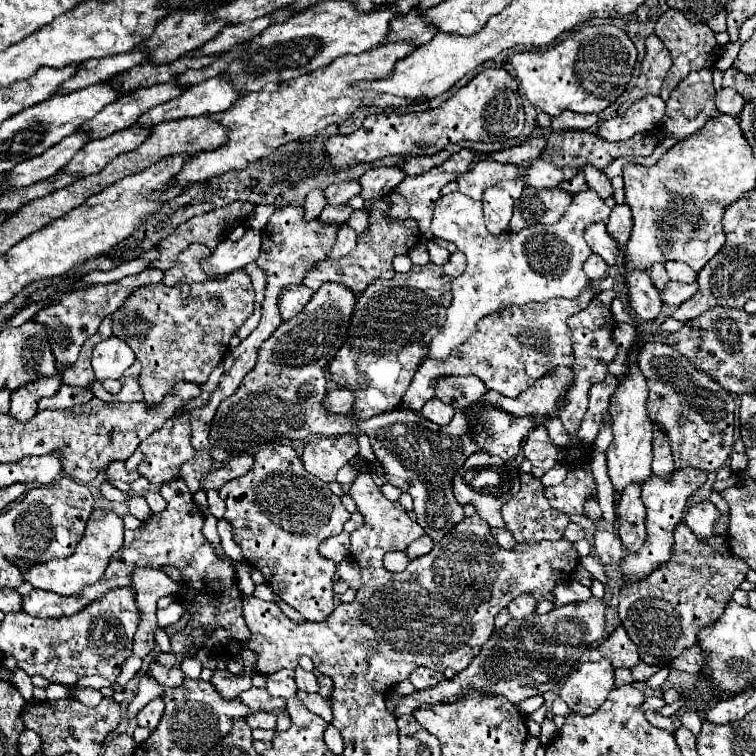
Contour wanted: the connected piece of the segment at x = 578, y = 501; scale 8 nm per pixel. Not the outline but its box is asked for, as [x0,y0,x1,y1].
[545,466,595,516]

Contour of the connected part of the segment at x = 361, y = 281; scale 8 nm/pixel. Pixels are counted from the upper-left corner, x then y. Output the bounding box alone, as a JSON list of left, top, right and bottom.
[303,196,419,294]

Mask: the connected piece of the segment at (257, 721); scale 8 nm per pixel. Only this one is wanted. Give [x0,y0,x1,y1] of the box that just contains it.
[247,712,275,730]

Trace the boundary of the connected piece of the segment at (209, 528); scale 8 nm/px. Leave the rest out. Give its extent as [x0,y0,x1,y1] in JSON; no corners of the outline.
[202,514,226,558]

